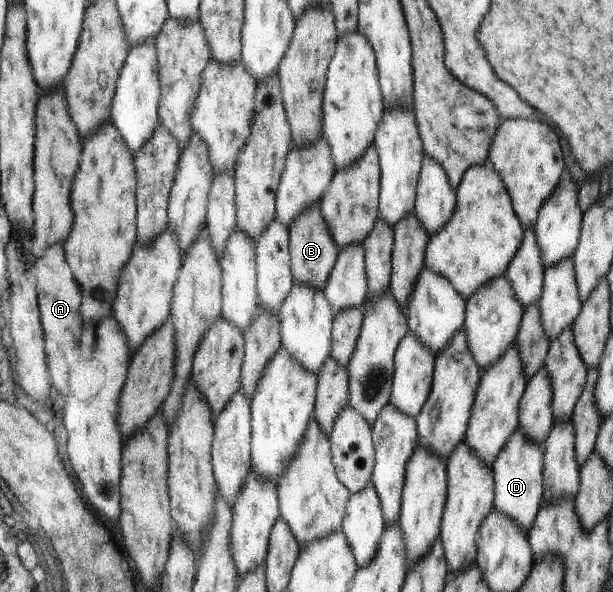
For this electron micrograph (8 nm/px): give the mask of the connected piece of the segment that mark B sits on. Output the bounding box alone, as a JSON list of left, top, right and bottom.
[288,203,339,290]

